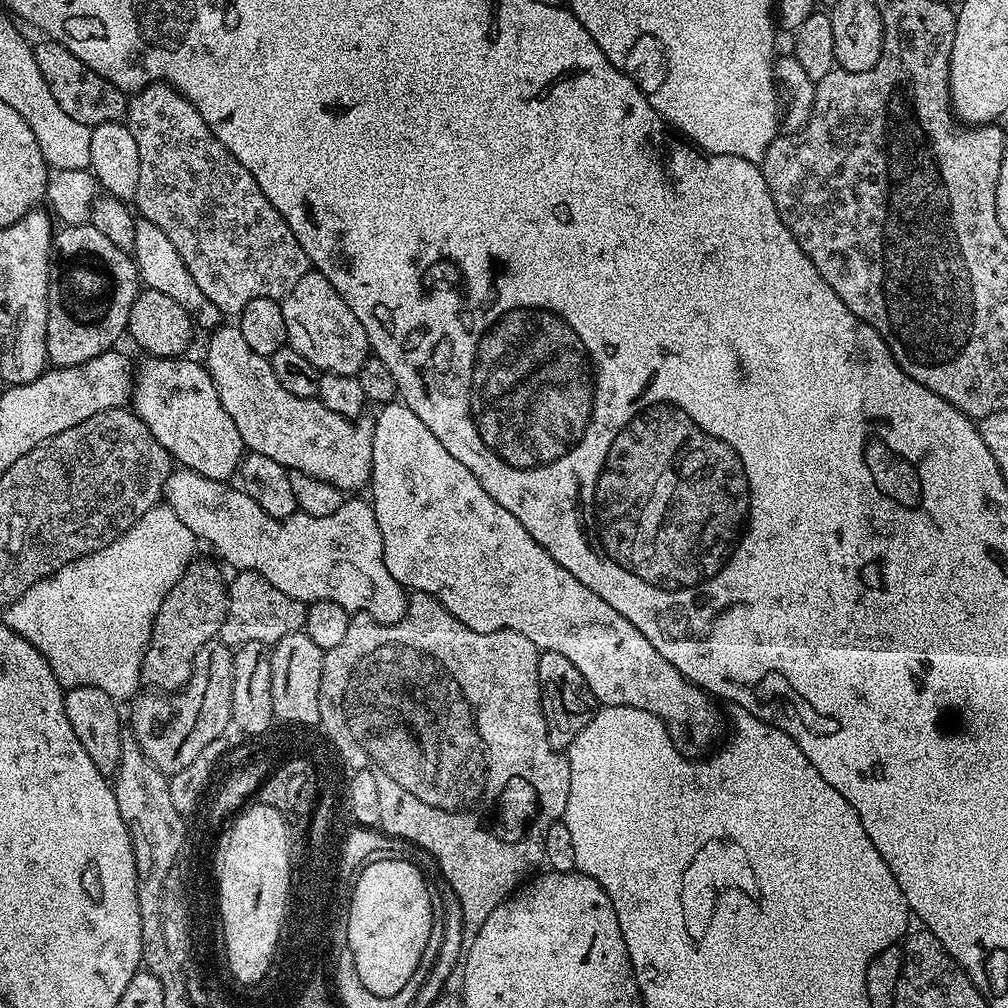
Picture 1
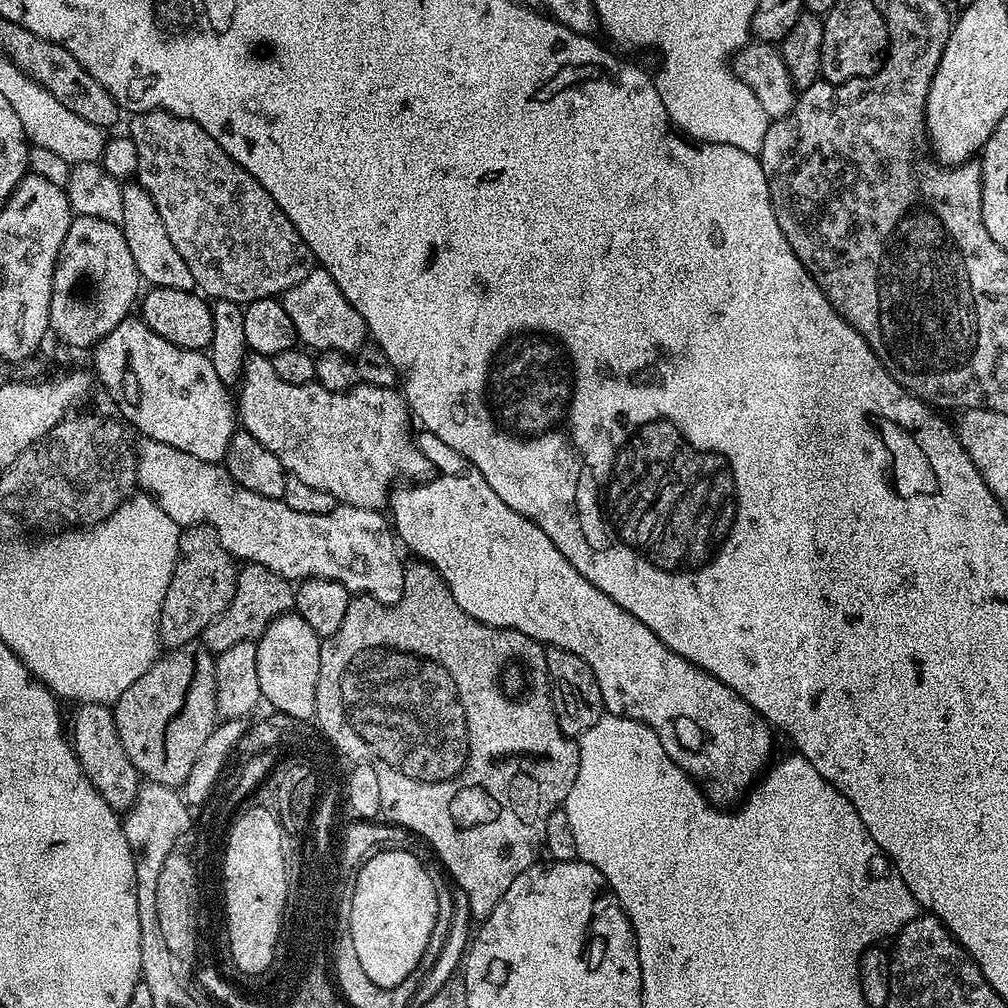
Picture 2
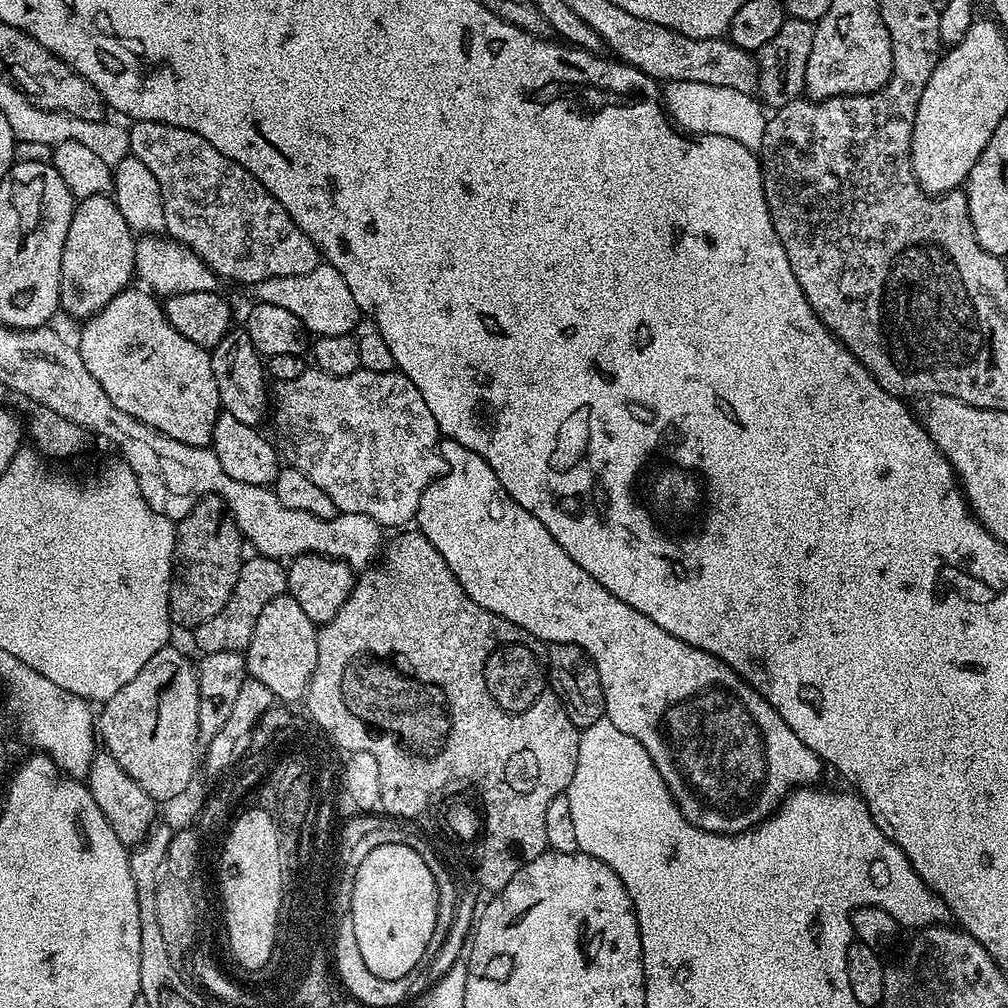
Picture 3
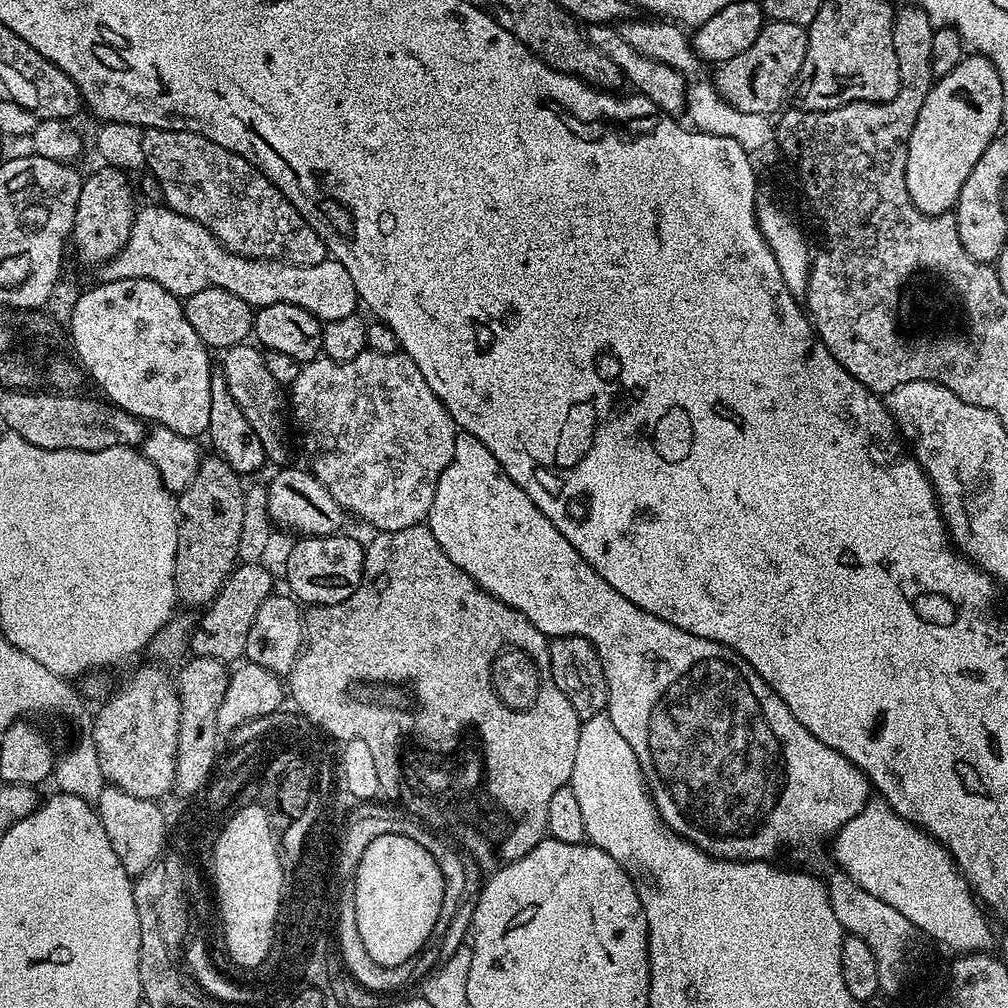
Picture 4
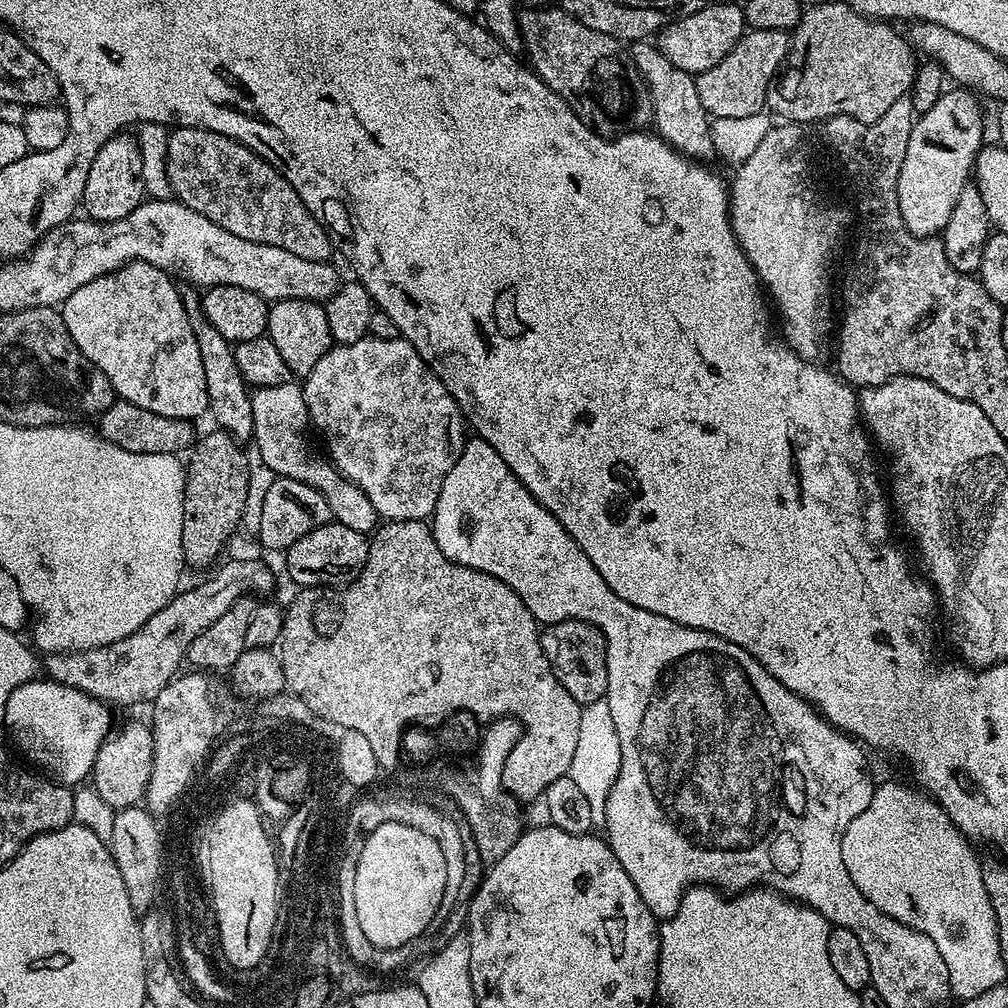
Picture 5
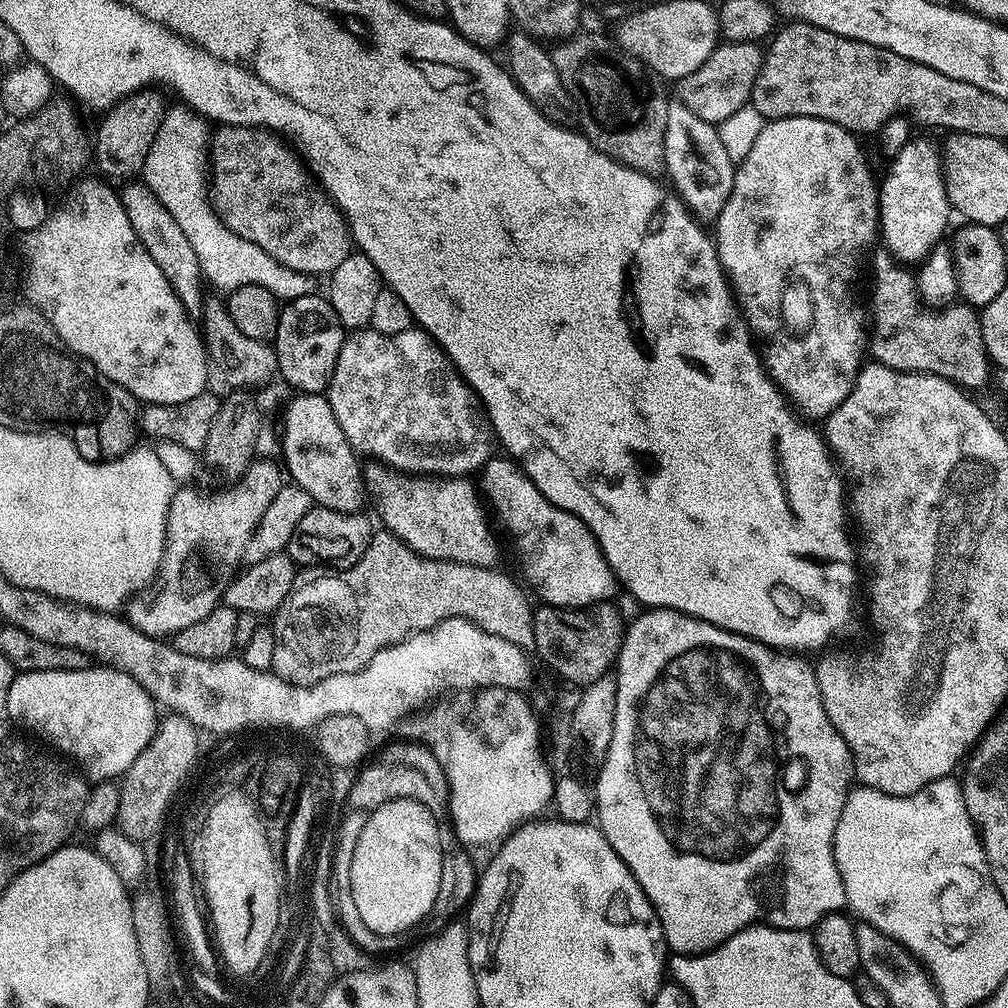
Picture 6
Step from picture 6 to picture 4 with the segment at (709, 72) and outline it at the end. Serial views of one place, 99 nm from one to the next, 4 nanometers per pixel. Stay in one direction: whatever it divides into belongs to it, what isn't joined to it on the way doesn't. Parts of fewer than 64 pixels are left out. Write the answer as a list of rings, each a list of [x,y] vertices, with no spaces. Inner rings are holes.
[[[767,21],[762,34],[754,38],[754,43],[747,50],[742,50],[742,54],[734,54],[734,58],[715,69],[716,91],[726,102],[743,112],[762,114],[766,117],[779,113],[789,99],[798,70],[802,70],[807,41],[807,28],[794,26],[794,22]]]

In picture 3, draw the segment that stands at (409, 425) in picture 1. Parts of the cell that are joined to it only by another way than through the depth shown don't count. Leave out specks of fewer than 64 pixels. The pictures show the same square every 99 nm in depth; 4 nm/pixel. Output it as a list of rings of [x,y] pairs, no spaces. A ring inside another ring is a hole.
[[[447,438],[441,439],[438,447],[442,458],[448,464],[448,471],[422,494],[422,502],[416,511],[415,527],[426,538],[430,538],[430,542],[434,542],[434,550],[438,550],[442,558],[446,558],[446,566],[450,566],[462,590],[466,590],[466,594],[470,594],[470,598],[474,598],[478,606],[506,618],[506,622],[514,622],[514,626],[522,626],[522,630],[534,634],[545,642],[577,644],[596,663],[604,695],[604,716],[610,722],[614,722],[617,732],[630,734],[630,738],[638,738],[638,742],[646,746],[646,754],[650,754],[658,774],[662,774],[662,782],[666,782],[674,802],[680,807],[680,812],[687,820],[707,832],[721,832],[733,836],[735,832],[746,832],[768,819],[780,807],[789,792],[815,785],[819,781],[816,779],[820,776],[822,762],[818,754],[814,754],[814,750],[810,750],[810,746],[806,746],[806,742],[802,742],[802,738],[798,738],[798,734],[794,734],[794,730],[790,730],[790,726],[782,722],[778,710],[774,710],[774,706],[770,706],[770,702],[766,702],[766,698],[762,698],[758,690],[747,684],[743,676],[739,676],[733,668],[726,666],[726,662],[722,662],[714,654],[706,650],[698,650],[682,642],[682,638],[674,638],[674,634],[666,634],[666,630],[662,630],[662,626],[658,626],[655,622],[650,622],[646,614],[638,614],[634,606],[626,606],[626,602],[610,594],[610,590],[606,590],[602,582],[590,578],[590,574],[586,574],[586,570],[582,570],[582,566],[578,566],[578,562],[574,562],[574,558],[570,558],[570,554],[566,554],[566,550],[562,550],[562,546],[554,542],[554,534],[550,534],[550,530],[546,530],[546,526],[542,526],[542,522],[538,522],[538,518],[530,514],[530,510],[522,510],[522,506],[518,506],[518,502],[510,498],[502,482],[498,482],[492,467],[478,454],[474,454],[474,450],[466,450],[466,446]]]

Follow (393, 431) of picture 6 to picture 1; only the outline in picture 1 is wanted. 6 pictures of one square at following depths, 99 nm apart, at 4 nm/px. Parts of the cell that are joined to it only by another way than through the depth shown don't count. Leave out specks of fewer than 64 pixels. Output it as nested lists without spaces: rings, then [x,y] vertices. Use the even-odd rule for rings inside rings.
[[[221,325],[209,336],[210,342],[204,357],[205,365],[219,394],[223,409],[234,421],[234,426],[242,435],[245,447],[265,455],[278,462],[289,471],[310,474],[330,482],[338,491],[356,494],[359,488],[367,489],[372,478],[372,434],[367,427],[355,428],[353,421],[342,414],[334,414],[317,399],[297,398],[282,388],[281,382],[274,375],[271,361],[255,353],[237,325]]]

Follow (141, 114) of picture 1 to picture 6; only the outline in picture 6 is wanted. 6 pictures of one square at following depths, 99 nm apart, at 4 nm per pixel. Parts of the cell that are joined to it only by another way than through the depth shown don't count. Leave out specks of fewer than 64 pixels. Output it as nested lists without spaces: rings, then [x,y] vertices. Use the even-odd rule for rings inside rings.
[[[225,124],[217,127],[210,136],[210,199],[213,208],[216,209],[217,216],[232,232],[238,234],[243,240],[254,242],[262,250],[266,250],[266,254],[270,254],[279,264],[285,264],[287,268],[296,268],[299,271],[309,274],[317,274],[316,272],[324,272],[331,274],[336,267],[344,261],[353,251],[352,233],[349,229],[347,220],[344,219],[344,213],[336,207],[336,203],[330,199],[317,185],[314,183],[314,177],[311,171],[305,170],[306,165],[299,155],[277,133],[265,130],[260,126],[249,126],[246,124]]]

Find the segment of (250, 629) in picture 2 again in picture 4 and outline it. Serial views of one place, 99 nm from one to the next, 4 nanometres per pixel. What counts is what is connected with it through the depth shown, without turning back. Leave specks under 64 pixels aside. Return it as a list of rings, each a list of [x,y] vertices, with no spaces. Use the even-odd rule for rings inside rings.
[[[237,563],[228,576],[216,599],[207,605],[200,625],[192,632],[192,656],[214,658],[225,662],[236,662],[243,657],[246,650],[246,634],[250,634],[250,625],[258,613],[258,606],[274,592],[272,576],[264,569],[263,563]],[[208,612],[208,613],[207,613]],[[237,659],[237,660],[236,660]],[[236,660],[236,661],[232,661]]]

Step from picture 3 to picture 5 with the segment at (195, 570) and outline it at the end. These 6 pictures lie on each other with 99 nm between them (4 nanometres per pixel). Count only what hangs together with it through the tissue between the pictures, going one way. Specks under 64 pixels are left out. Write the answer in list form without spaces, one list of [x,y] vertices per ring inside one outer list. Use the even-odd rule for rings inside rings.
[[[211,429],[212,432],[208,433],[205,437],[204,435],[197,441],[195,447],[191,449],[190,457],[192,456],[192,461],[187,461],[186,464],[186,479],[184,482],[184,525],[182,526],[182,546],[184,547],[184,562],[185,565],[192,566],[192,564],[197,564],[198,567],[204,568],[216,555],[220,552],[220,547],[227,542],[232,536],[232,531],[235,528],[239,529],[241,527],[241,520],[243,518],[243,508],[246,506],[247,502],[247,486],[250,483],[250,470],[248,469],[249,453],[244,453],[241,448],[243,448],[239,443],[233,439],[231,435],[224,429]]]

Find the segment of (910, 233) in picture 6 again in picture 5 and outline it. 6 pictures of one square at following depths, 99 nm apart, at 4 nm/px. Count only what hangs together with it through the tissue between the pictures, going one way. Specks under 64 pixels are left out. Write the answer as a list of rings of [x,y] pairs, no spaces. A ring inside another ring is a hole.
[[[963,86],[953,89],[953,92],[943,91],[934,106],[913,123],[906,158],[902,158],[902,170],[896,179],[902,222],[916,236],[943,233],[958,202],[958,194],[969,183],[976,154],[985,143],[977,93]]]

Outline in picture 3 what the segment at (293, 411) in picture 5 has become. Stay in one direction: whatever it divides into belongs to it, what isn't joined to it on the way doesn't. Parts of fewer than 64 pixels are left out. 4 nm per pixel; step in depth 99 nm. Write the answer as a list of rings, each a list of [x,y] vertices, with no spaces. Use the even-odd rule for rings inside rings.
[[[242,328],[231,329],[223,336],[222,341],[218,342],[218,346],[211,349],[210,358],[221,409],[233,415],[243,425],[257,427],[265,410],[267,413],[270,392],[268,386],[266,390],[267,379],[263,359],[250,342],[247,331]]]

